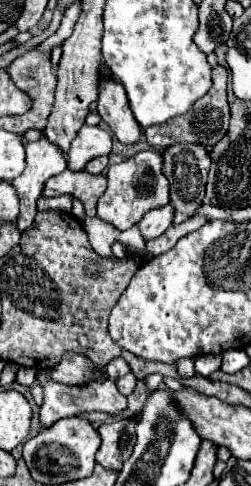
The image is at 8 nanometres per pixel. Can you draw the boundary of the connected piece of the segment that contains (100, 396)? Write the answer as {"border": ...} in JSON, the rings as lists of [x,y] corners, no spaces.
{"border":[[[37,372],[35,380],[41,384],[41,388],[45,392],[45,400],[43,400],[43,406],[39,410],[39,422],[43,428],[49,428],[57,420],[67,418],[67,416],[75,416],[81,412],[99,410],[99,412],[107,412],[107,414],[121,414],[127,408],[127,398],[117,392],[117,386],[113,380],[89,382],[85,386],[63,386],[63,384],[53,382],[45,372]]]}

